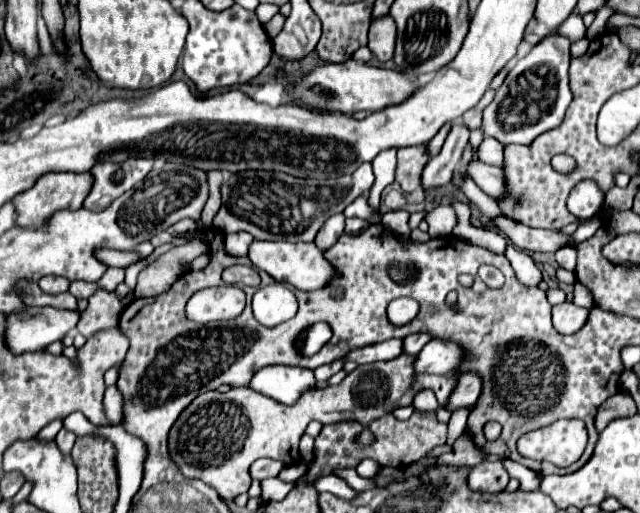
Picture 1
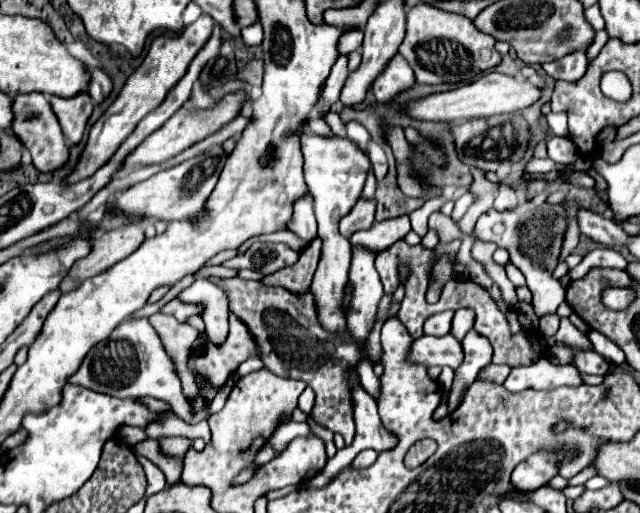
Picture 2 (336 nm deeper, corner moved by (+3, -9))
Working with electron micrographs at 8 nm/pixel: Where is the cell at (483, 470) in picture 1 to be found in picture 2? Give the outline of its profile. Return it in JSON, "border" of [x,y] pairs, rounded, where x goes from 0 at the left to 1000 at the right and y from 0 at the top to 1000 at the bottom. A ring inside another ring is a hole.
{"border":[[[838,883],[819,903],[813,903],[800,926],[797,942],[806,957],[834,957],[847,945],[853,945],[872,918],[869,918],[869,899],[875,899],[878,887],[859,887],[859,883]]]}

